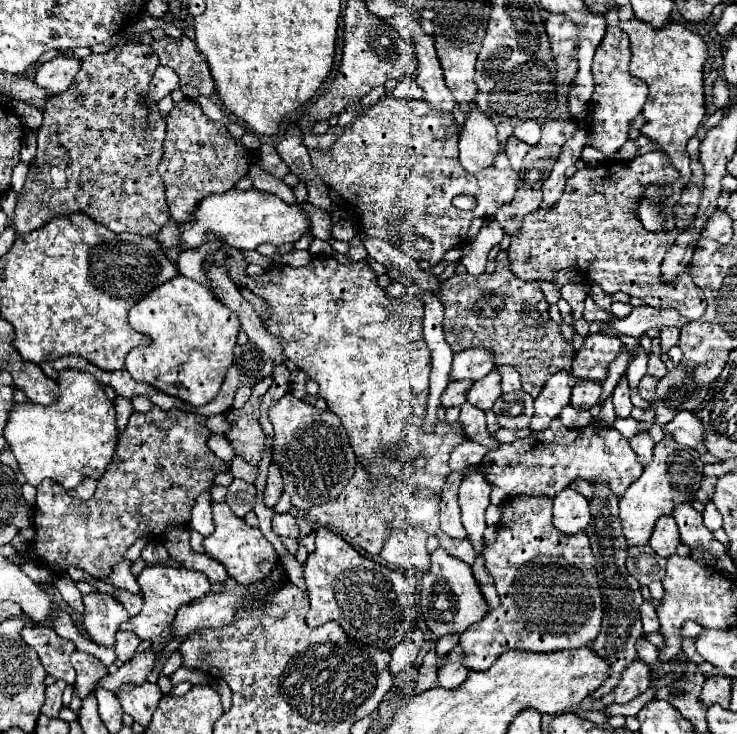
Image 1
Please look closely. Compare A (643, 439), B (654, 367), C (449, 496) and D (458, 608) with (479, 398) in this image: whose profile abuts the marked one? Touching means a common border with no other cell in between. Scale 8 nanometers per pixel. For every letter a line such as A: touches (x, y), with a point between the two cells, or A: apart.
A: apart
B: apart
C: apart
D: apart

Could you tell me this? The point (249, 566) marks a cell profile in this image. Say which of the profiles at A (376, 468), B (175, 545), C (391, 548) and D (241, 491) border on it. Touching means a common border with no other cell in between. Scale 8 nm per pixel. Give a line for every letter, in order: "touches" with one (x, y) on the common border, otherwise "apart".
A: apart
B: touches (218, 561)
C: apart
D: touches (233, 511)

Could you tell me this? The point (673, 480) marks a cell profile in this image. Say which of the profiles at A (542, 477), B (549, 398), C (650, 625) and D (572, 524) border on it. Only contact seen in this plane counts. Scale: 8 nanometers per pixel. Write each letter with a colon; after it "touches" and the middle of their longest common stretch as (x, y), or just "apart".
A: touches (632, 482)
B: apart
C: apart
D: apart

